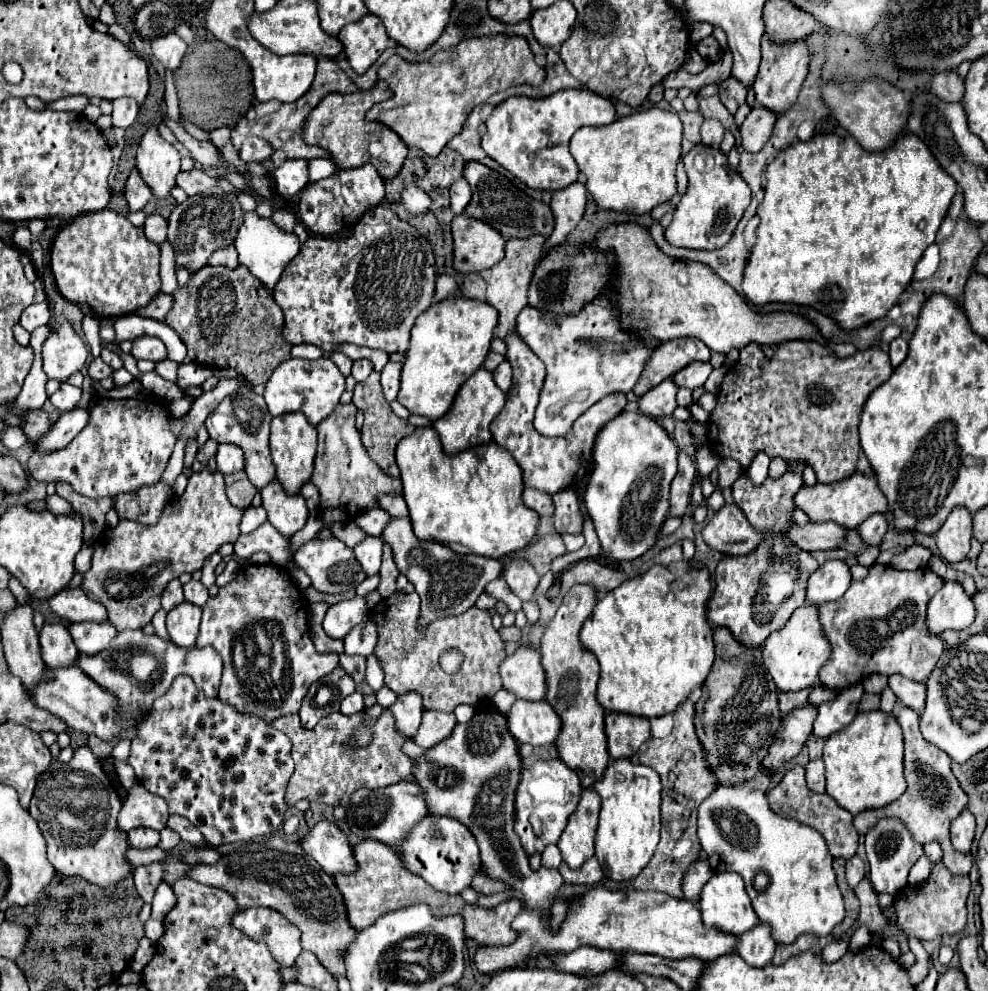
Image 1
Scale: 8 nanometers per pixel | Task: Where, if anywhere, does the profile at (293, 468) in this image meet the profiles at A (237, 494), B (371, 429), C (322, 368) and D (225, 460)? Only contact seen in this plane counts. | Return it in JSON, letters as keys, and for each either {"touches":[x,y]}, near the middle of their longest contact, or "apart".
{"A":"apart","B":"apart","C":{"touches":[299,413]},"D":"apart"}

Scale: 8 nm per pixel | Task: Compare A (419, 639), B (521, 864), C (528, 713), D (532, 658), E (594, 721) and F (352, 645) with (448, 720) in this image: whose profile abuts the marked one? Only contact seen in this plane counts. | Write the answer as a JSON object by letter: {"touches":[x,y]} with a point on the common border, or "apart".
{"A":{"touches":[438,710]},"B":{"touches":[444,739]},"C":"apart","D":"apart","E":"apart","F":"apart"}

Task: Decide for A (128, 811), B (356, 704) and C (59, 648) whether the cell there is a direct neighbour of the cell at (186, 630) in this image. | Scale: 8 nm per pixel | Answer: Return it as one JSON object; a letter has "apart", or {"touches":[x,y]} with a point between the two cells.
{"A":"apart","B":"apart","C":"apart"}

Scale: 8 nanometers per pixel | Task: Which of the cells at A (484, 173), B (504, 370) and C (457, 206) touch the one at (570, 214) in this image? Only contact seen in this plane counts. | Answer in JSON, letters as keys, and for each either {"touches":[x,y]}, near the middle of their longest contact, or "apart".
{"A":{"touches":[554,220]},"B":"apart","C":"apart"}

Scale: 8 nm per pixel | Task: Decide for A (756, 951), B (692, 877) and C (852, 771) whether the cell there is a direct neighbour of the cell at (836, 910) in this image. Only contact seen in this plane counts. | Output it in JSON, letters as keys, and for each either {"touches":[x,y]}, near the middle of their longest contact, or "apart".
{"A":{"touches":[771,931]},"B":{"touches":[710,865]},"C":"apart"}

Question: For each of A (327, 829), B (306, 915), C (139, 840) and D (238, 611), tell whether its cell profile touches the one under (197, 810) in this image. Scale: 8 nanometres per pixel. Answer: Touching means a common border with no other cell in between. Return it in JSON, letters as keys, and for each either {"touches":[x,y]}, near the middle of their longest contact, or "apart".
{"A":"apart","B":{"touches":[259,838]},"C":"apart","D":{"touches":[243,712]}}

